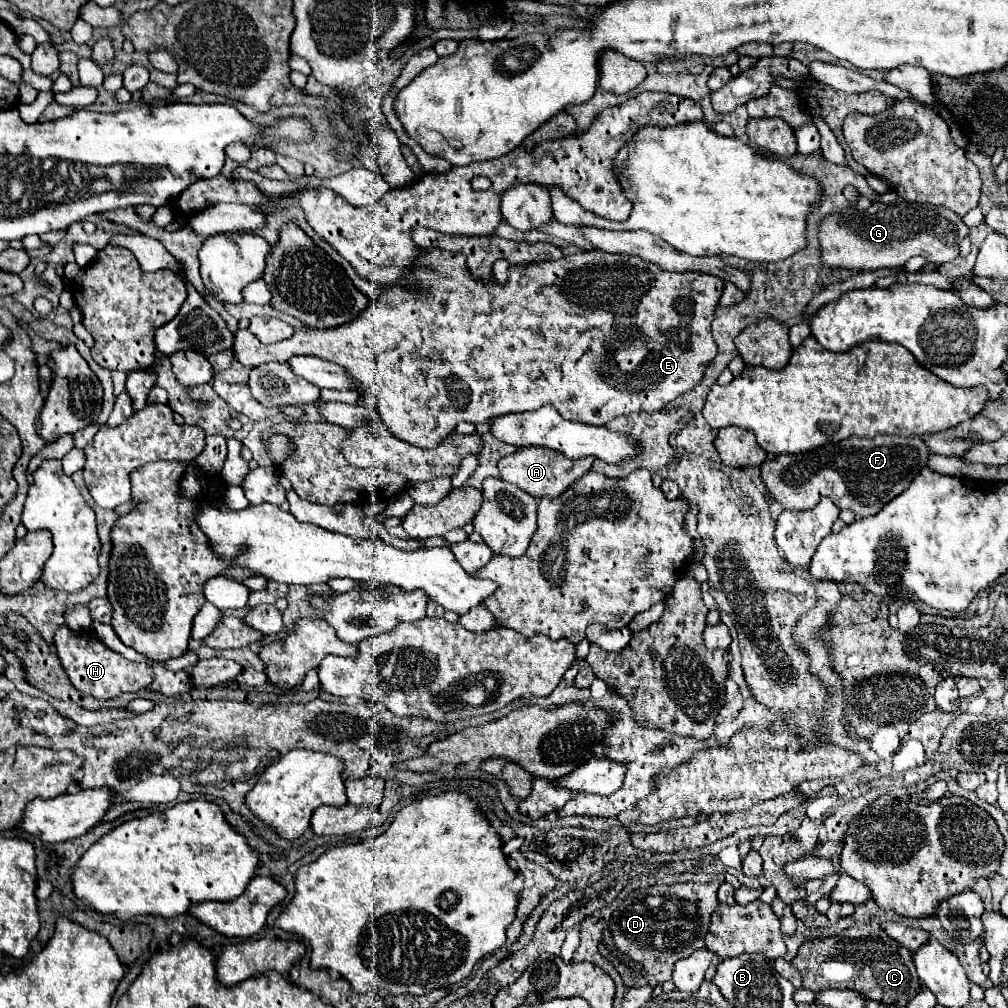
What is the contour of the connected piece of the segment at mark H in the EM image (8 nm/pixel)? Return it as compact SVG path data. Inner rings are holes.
M61 625L55 631L53 643L55 643L57 655L61 659L61 665L67 673L67 677L71 679L75 689L79 689L83 695L91 695L97 699L109 699L109 697L117 697L119 693L125 693L125 691L145 689L153 681L153 669L149 663L127 661L119 653L111 651L105 643L101 643L97 639L97 635L93 633L93 629L75 633L67 625Z

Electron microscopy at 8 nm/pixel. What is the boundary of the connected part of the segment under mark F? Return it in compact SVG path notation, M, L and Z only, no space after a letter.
M847 437L841 443L829 443L807 453L777 455L765 461L759 471L767 491L783 509L807 511L815 507L821 497L829 497L839 509L851 509L857 517L871 517L909 487L911 479L927 465L927 457L929 449L921 437Z

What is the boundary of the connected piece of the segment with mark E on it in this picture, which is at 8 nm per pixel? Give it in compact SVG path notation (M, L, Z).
M419 249L417 261L407 269L403 275L403 283L381 287L381 297L371 303L361 315L357 315L351 323L343 323L343 327L331 327L331 329L299 329L291 339L281 341L277 345L263 345L259 339L247 329L237 331L233 355L241 363L255 367L267 361L279 361L285 363L291 355L313 355L327 359L331 363L339 363L347 375L351 375L351 381L367 393L367 399L375 399L375 405L381 413L383 423L389 427L389 431L415 447L431 449L441 443L445 435L449 435L459 421L469 423L487 423L489 419L497 415L507 413L523 413L523 411L537 411L543 405L555 405L557 411L569 419L589 425L607 425L607 421L631 413L655 413L663 409L669 401L683 395L691 387L695 387L711 359L717 355L717 345L713 345L711 335L711 323L715 317L715 309L719 305L723 293L723 279L707 275L707 273L671 273L659 269L659 265L643 261L641 257L627 257L623 253L605 253L605 251L581 251L575 255L567 255L559 261L543 261L543 263L529 263L523 267L509 267L509 279L505 285L501 285L495 277L491 277L491 283L479 283L479 279L471 279L467 275L467 265L463 255L451 255L451 251L439 251L439 249Z

